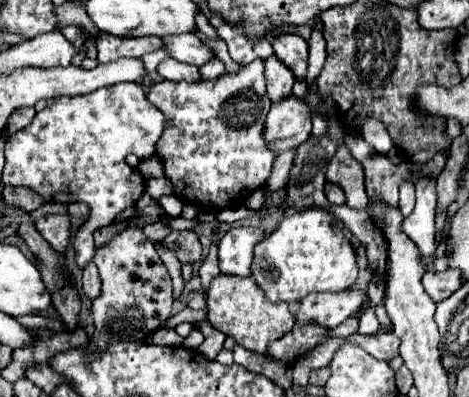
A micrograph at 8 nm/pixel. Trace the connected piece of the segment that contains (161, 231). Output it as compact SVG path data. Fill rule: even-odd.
M154 222L154 224L146 224L144 226L144 234L150 238L150 240L164 240L168 234L172 232L172 228L168 226L168 224L164 224L164 222Z

